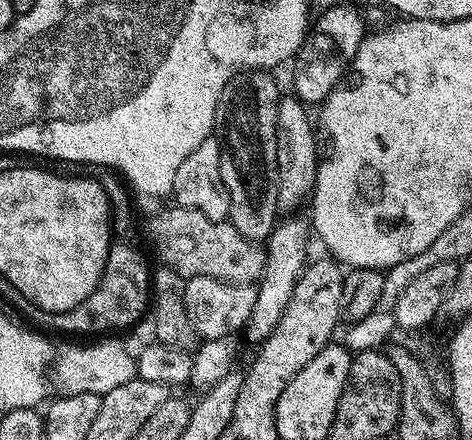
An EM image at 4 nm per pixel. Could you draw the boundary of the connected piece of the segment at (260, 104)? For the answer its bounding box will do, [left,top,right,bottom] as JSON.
[214,70,281,242]

